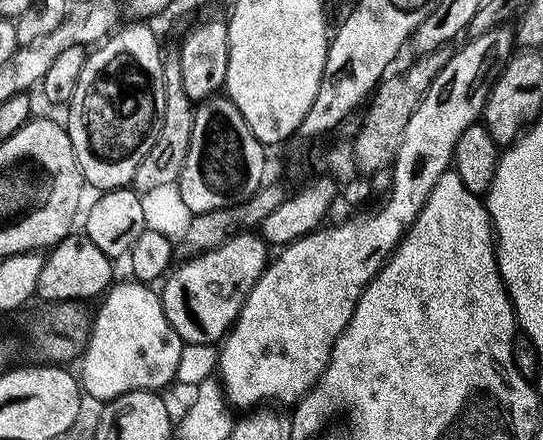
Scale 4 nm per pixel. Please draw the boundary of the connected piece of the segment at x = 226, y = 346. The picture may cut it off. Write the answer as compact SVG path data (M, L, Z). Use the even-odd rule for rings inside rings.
M499 26L465 43L461 43L450 62L442 66L438 78L430 82L422 102L418 102L418 110L410 114L410 122L406 122L406 134L402 134L402 146L398 146L396 159L390 165L392 189L381 202L380 209L369 216L352 216L342 221L337 228L321 227L281 247L280 257L277 260L275 257L269 263L258 278L254 290L250 290L240 316L218 348L218 380L223 387L224 399L233 409L252 410L263 405L260 404L263 400L295 406L316 387L330 362L338 338L354 314L364 287L376 277L384 261L404 239L404 233L416 221L422 206L426 206L426 198L430 198L434 186L438 186L438 178L452 168L452 155L458 146L458 138L462 138L466 129L483 117L492 81L508 63L509 56L513 55L514 32L511 27Z

